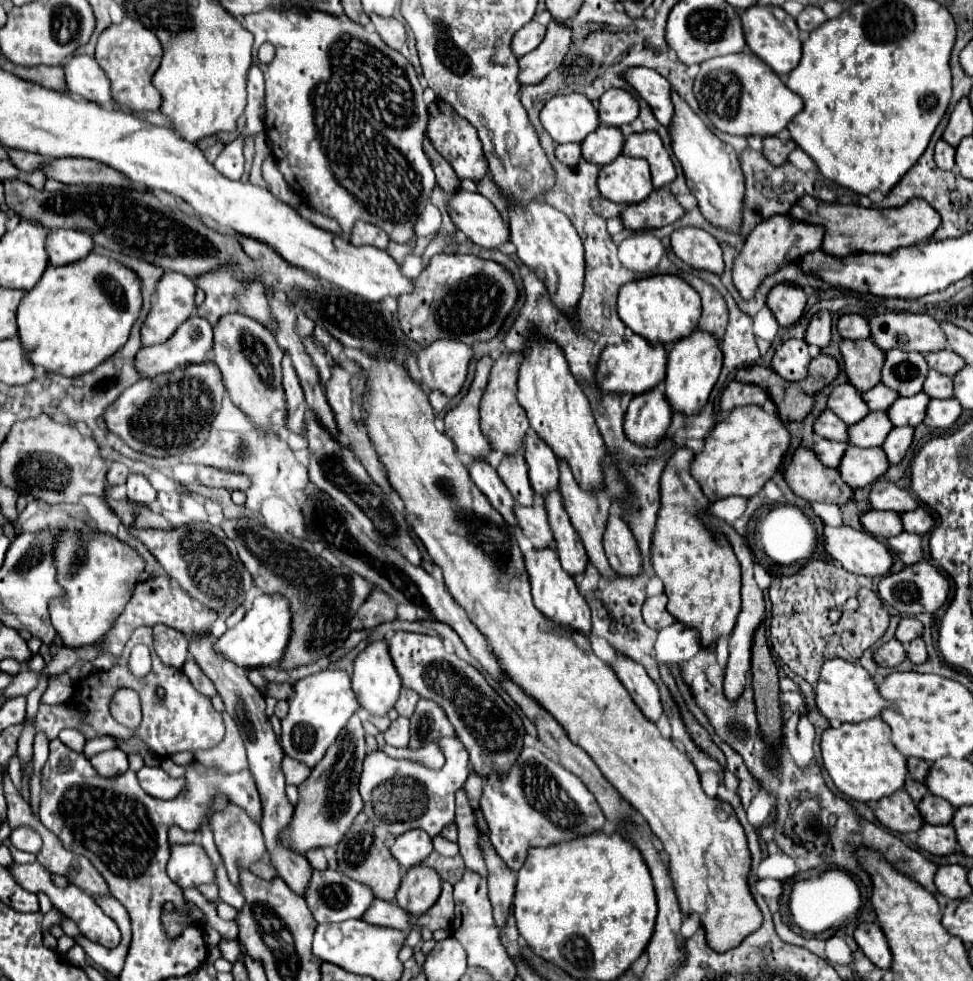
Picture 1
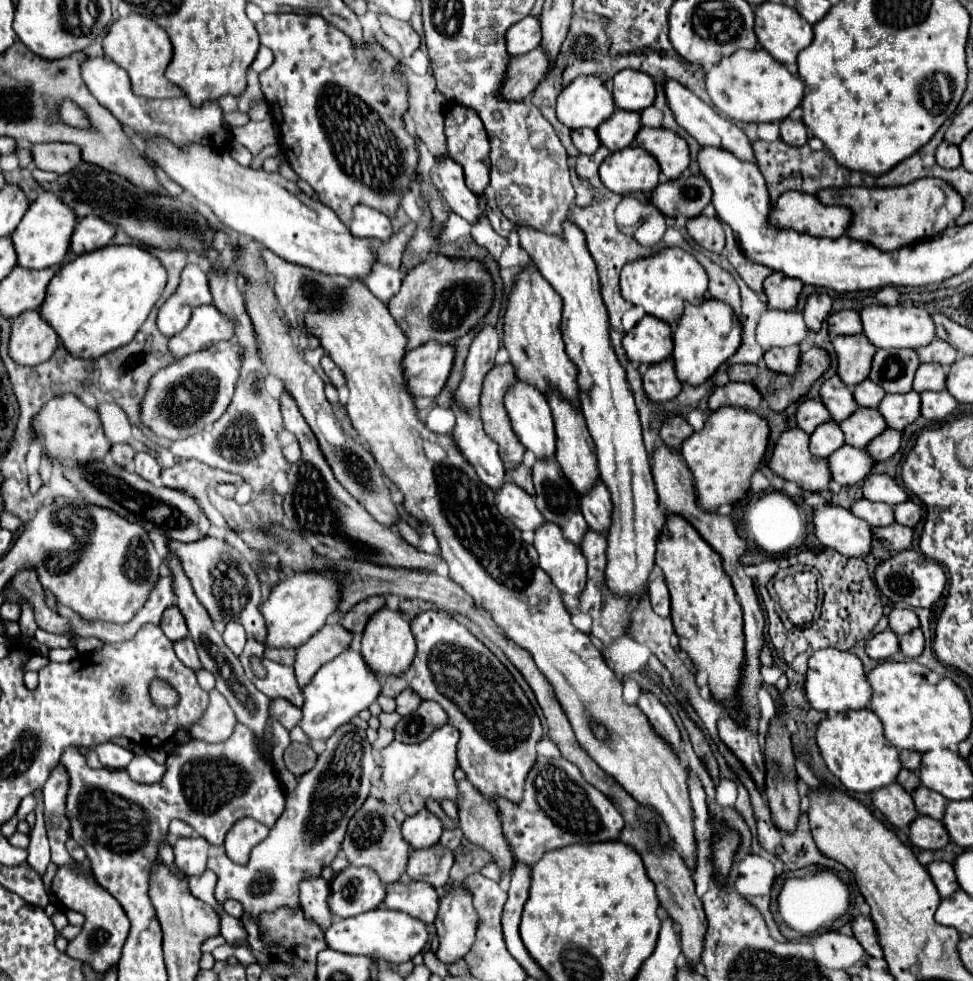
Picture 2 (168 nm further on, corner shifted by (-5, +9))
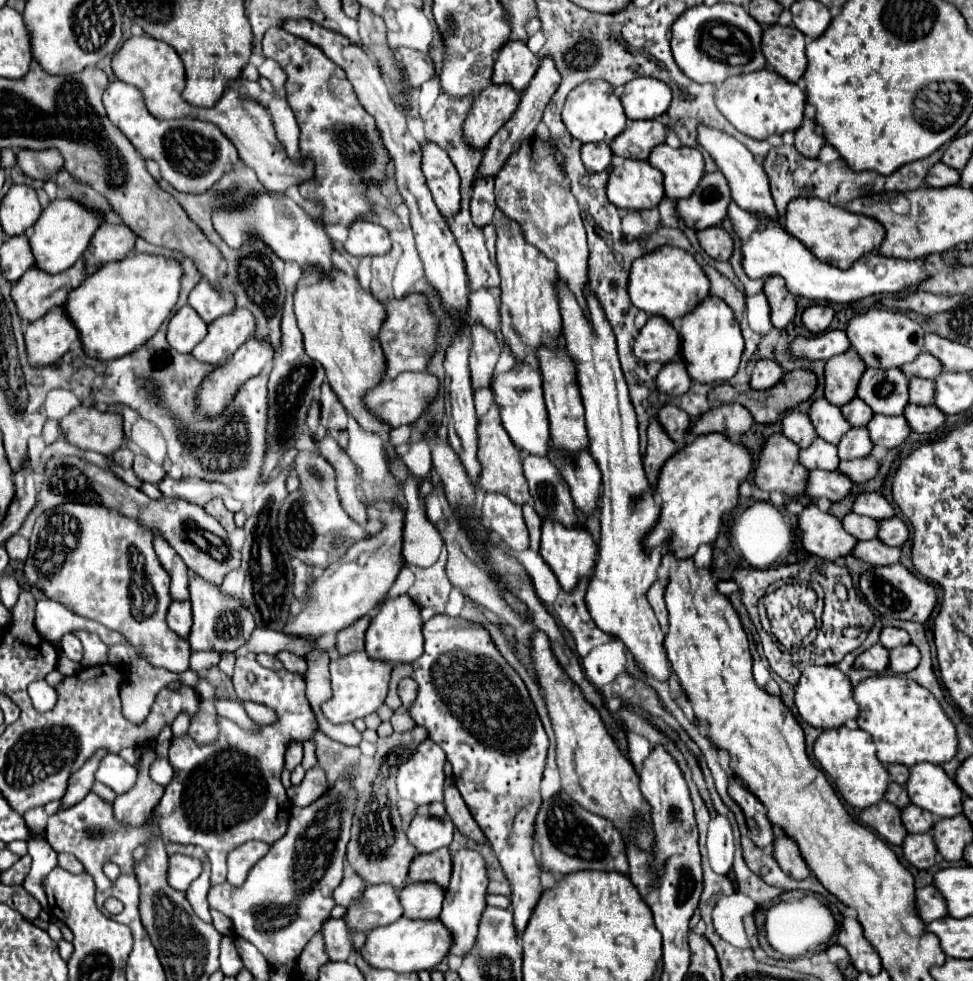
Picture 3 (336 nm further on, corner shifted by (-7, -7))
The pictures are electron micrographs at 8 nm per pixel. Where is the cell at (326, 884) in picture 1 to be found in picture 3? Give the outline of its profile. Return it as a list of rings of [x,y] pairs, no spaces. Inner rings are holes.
[[[390,884],[366,886],[364,896],[348,912],[348,928],[370,932],[372,928],[396,922],[402,916],[400,898]]]

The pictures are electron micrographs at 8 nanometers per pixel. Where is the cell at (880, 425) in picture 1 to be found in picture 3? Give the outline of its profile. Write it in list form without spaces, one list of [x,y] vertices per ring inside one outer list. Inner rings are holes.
[[[850,428],[842,440],[838,442],[838,458],[840,460],[856,460],[864,458],[872,450],[872,440],[866,432],[866,428]]]

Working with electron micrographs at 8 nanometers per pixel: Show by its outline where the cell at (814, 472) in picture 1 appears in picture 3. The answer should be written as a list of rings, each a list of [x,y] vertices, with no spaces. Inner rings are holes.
[[[772,434],[762,442],[758,464],[754,470],[754,484],[760,490],[778,490],[786,496],[802,496],[808,470],[798,462],[796,444],[784,434]]]

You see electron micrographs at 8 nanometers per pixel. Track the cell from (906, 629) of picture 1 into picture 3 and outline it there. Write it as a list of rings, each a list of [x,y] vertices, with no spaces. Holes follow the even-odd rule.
[[[882,628],[882,632],[880,632],[880,644],[890,650],[890,648],[896,648],[896,644],[898,644],[898,646],[910,644],[910,638],[908,638],[908,634],[902,632],[900,628]]]

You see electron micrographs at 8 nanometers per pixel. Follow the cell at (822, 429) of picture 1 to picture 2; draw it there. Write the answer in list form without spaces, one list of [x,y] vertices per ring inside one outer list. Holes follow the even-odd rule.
[[[804,400],[798,406],[798,428],[804,428],[804,432],[812,434],[820,424],[830,422],[830,412],[826,412],[826,406],[820,400]]]

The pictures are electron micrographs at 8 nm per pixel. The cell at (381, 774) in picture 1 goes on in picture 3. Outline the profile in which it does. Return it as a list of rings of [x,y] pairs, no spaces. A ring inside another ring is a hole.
[[[430,738],[420,744],[420,752],[414,752],[398,770],[398,794],[418,806],[430,802],[442,802],[444,794],[444,762],[446,756]]]

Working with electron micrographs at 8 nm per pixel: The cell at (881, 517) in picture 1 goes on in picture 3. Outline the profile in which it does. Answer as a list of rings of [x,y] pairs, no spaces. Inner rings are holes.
[[[848,512],[842,518],[842,526],[856,540],[872,540],[878,534],[878,522],[876,520],[868,518],[868,516],[858,516],[854,512]]]

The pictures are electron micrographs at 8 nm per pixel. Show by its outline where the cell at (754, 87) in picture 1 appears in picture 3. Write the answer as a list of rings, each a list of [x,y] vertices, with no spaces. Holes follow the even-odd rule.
[[[764,68],[750,74],[730,76],[716,90],[716,106],[724,118],[742,134],[754,140],[766,140],[772,134],[794,132],[804,120],[806,94],[798,84],[784,80],[780,74]]]

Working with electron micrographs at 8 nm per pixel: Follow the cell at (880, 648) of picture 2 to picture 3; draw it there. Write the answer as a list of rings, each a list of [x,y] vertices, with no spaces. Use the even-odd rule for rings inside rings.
[[[874,644],[872,648],[868,648],[866,652],[862,652],[856,662],[854,668],[866,668],[872,672],[882,672],[888,668],[888,650],[882,644]]]

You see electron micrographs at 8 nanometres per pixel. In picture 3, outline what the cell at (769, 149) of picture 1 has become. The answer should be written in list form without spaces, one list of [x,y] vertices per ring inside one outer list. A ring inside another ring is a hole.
[[[806,118],[804,124],[796,130],[794,146],[798,148],[798,152],[804,154],[806,158],[818,158],[818,152],[824,144],[826,142],[824,142],[824,136],[822,136],[818,124],[812,118]]]

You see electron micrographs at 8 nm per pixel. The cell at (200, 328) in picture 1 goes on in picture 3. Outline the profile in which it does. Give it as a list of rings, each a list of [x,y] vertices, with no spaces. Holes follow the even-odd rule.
[[[246,308],[234,310],[232,314],[220,316],[212,324],[208,324],[208,334],[192,350],[192,356],[208,364],[222,364],[236,352],[236,348],[240,348],[248,338],[254,336],[254,330],[256,320],[252,312],[248,312]]]

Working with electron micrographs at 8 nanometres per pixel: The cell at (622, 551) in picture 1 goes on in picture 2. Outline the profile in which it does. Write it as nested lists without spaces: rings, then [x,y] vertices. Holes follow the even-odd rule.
[[[598,482],[594,486],[594,490],[582,498],[580,506],[582,506],[582,514],[588,522],[588,526],[594,528],[594,532],[602,532],[602,536],[608,536],[610,518],[612,518],[612,510],[614,510],[608,488],[602,482]]]

